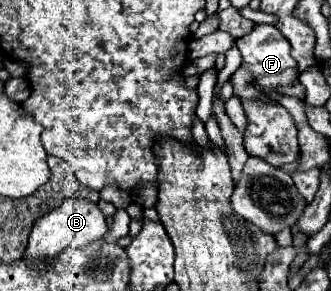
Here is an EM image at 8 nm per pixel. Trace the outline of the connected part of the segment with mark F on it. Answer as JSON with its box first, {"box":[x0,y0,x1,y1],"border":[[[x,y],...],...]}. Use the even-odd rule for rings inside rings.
{"box":[230,25,300,103],"border":[[[256,25],[252,33],[236,39],[236,45],[242,55],[242,65],[232,73],[230,85],[234,95],[242,103],[252,99],[264,99],[264,103],[274,103],[266,93],[262,93],[264,89],[278,91],[280,87],[292,87],[298,81],[300,71],[296,71],[296,61],[292,59],[292,47],[284,39],[284,35],[276,31],[274,25]]]}

